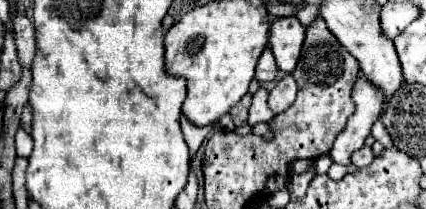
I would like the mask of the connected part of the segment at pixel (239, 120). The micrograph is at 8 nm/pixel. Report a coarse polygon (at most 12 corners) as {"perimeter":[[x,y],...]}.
{"perimeter":[[246,94],[236,108],[230,110],[236,126],[242,126],[248,118],[252,94]]}

